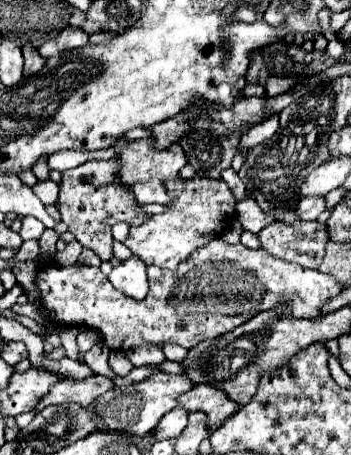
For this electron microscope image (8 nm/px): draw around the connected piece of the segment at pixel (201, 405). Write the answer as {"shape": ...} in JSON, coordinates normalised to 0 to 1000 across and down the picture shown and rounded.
{"shape":[[[564,844],[553,857],[519,866],[507,875],[513,892],[524,892],[536,905],[575,901],[593,910],[593,932],[627,932],[644,919],[661,914],[661,905],[678,905],[678,888],[650,875],[650,866],[615,848],[598,844]]]}

